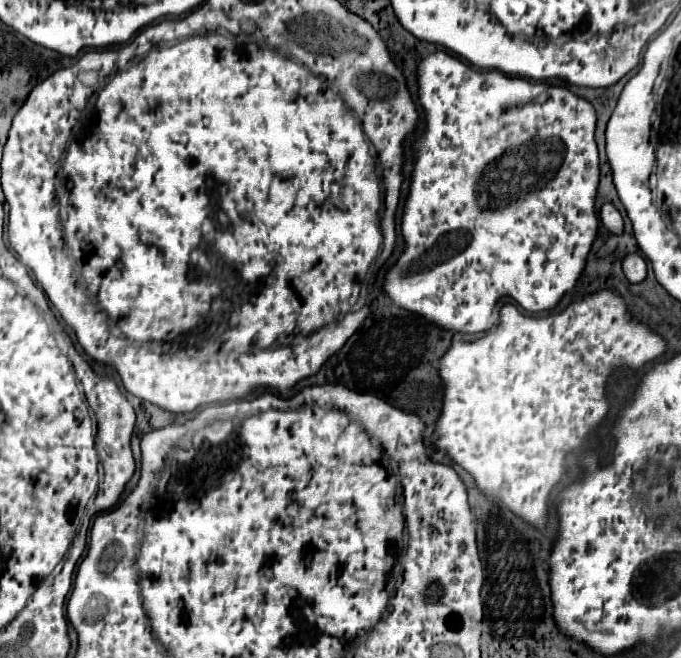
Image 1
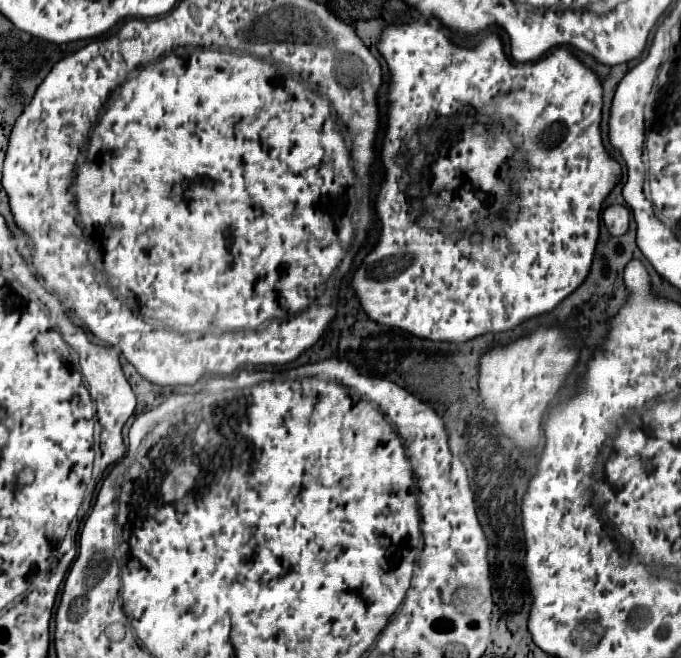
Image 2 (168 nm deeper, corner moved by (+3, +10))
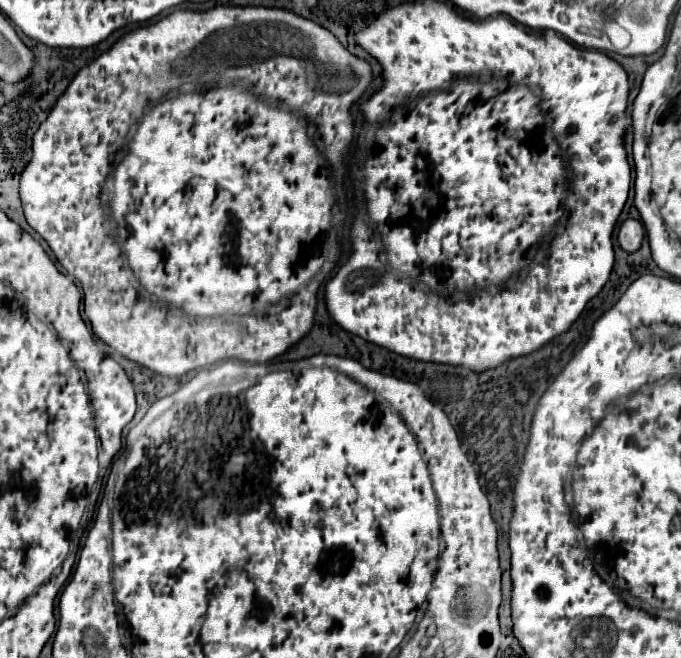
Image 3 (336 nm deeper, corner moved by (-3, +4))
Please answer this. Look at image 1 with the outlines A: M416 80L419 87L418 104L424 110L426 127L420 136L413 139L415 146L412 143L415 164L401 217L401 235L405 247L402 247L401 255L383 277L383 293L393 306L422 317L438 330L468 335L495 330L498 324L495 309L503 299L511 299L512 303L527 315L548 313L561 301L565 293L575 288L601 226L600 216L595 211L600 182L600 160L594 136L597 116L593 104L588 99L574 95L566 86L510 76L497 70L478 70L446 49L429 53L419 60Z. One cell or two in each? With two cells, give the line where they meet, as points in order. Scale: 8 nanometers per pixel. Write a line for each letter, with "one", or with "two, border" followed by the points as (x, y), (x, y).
A: one

